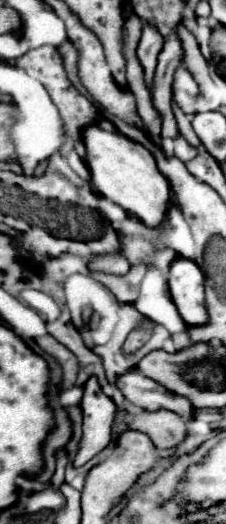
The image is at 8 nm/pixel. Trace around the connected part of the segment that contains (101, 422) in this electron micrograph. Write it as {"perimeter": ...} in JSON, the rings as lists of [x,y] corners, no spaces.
{"perimeter":[[[91,377],[83,387],[83,439],[73,461],[75,467],[85,465],[91,457],[95,457],[111,443],[111,427],[117,417],[117,405],[101,391],[97,377]]]}

